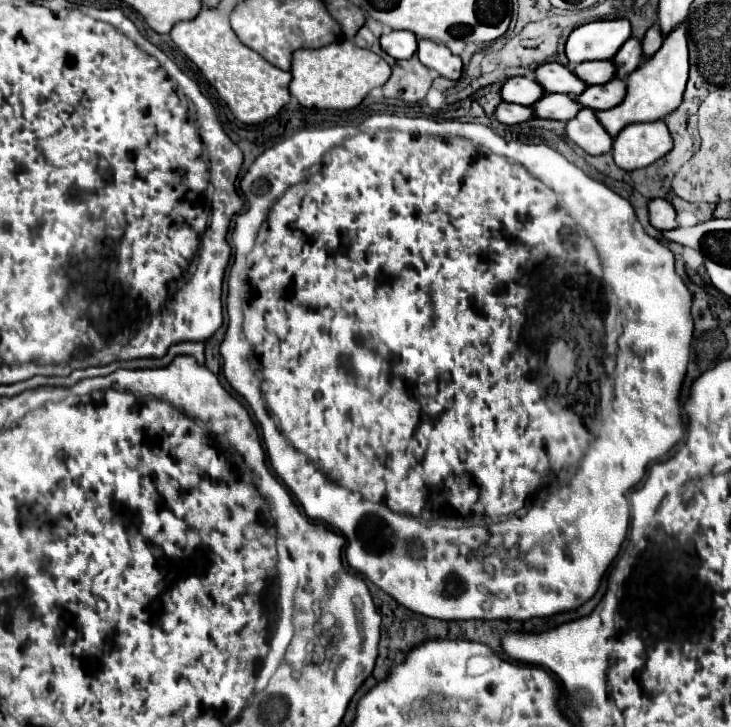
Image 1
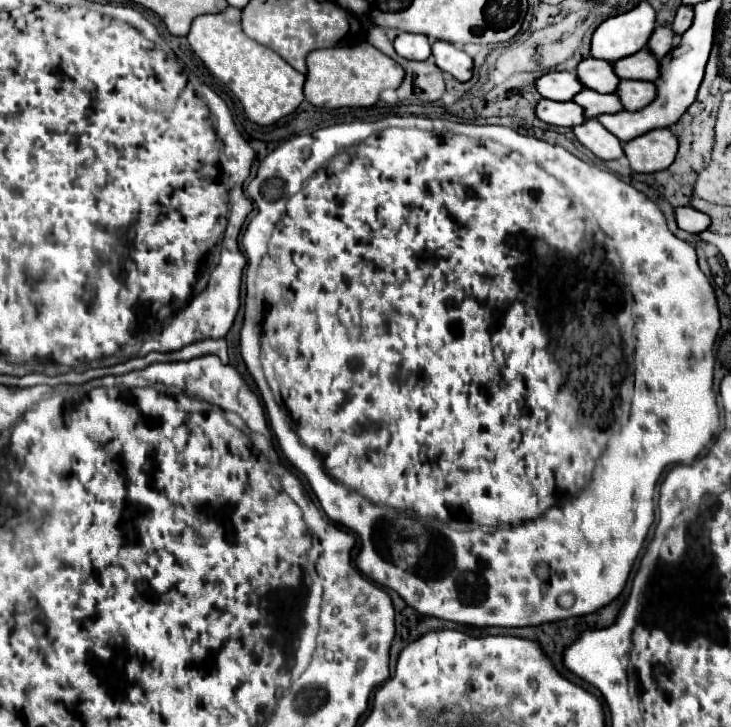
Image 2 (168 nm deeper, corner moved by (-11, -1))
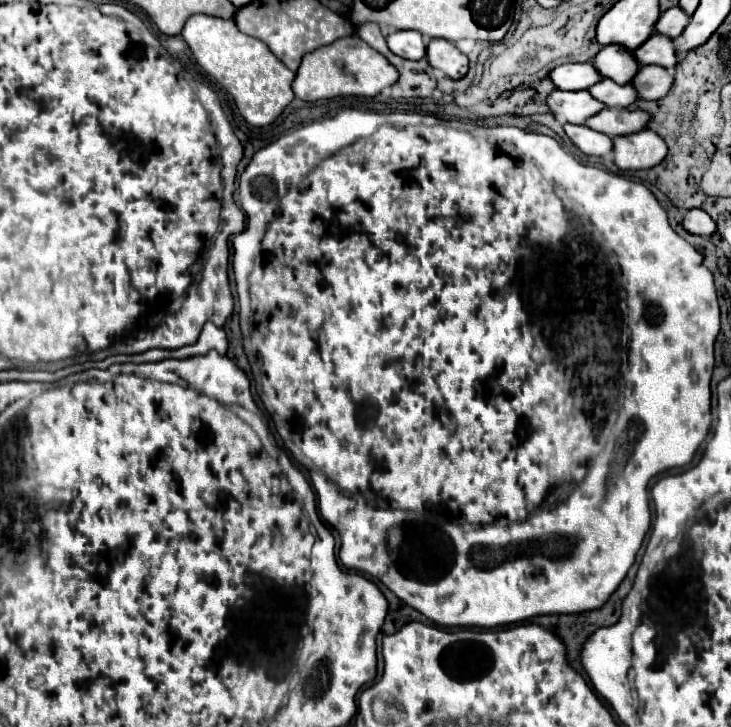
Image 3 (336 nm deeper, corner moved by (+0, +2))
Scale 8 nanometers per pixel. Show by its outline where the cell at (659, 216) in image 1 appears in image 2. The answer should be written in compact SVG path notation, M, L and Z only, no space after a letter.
M679 207L675 211L675 215L677 215L677 225L689 233L701 233L701 231L709 229L709 225L711 225L711 219L697 209Z

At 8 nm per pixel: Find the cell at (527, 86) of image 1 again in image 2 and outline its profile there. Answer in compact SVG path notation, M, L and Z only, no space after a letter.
M551 71L537 79L537 91L555 101L571 101L583 89L585 85L579 81L577 73L569 71Z

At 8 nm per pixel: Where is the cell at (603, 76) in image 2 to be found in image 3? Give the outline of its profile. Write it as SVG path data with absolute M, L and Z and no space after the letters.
M616 44L604 46L592 58L592 64L596 70L600 70L602 78L616 80L616 84L628 84L632 80L632 76L636 74L636 70L640 68L638 62L634 60L634 56Z

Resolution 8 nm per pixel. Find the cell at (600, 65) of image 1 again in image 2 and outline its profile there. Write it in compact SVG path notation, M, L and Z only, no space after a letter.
M645 47L639 53L625 57L615 63L615 73L621 79L643 79L657 81L659 79L659 59Z

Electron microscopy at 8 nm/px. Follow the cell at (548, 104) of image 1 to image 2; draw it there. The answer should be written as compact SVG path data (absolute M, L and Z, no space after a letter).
M585 89L579 95L575 95L573 101L579 103L587 111L587 119L603 115L603 113L623 111L623 103L621 103L621 99L619 99L617 93L603 95L603 93L597 93L593 89Z

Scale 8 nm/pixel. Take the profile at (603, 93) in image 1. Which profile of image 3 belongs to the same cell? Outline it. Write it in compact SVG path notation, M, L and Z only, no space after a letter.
M642 66L636 72L634 80L630 80L640 96L640 100L658 100L668 94L672 86L672 76L666 68L660 66Z

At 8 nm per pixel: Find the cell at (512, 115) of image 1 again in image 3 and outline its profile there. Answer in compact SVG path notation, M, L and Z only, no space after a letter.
M554 90L546 96L546 106L554 116L564 116L566 122L584 124L590 116L606 108L602 102L594 100L586 90L582 92L562 92Z

